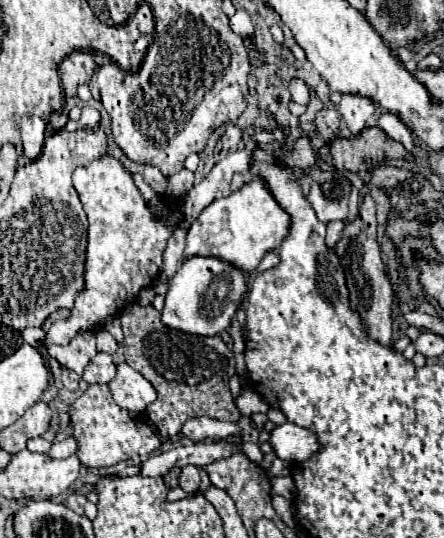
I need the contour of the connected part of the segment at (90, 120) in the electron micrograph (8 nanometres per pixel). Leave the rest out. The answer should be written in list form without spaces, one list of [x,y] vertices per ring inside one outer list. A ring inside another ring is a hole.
[[[83,106],[81,118],[79,118],[77,122],[69,120],[65,128],[67,128],[67,130],[77,130],[77,128],[97,128],[99,120],[101,120],[101,116],[99,116],[99,110],[97,110],[97,108],[93,108],[93,106]]]

